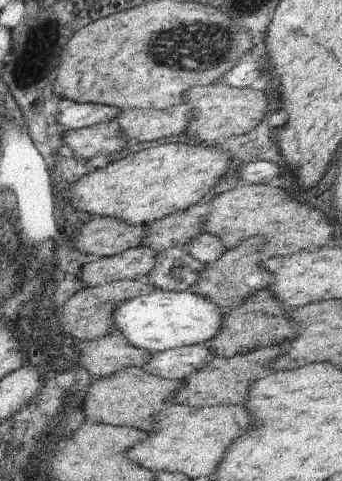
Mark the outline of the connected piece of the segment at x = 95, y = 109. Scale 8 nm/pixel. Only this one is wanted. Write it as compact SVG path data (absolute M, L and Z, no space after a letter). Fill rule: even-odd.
M91 102L75 103L71 107L67 107L64 111L57 111L57 121L60 125L64 125L67 131L88 128L97 124L106 124L113 122L114 119L122 112L118 107L108 106L105 104L96 104Z

